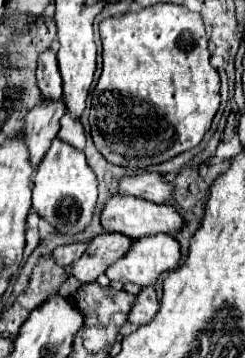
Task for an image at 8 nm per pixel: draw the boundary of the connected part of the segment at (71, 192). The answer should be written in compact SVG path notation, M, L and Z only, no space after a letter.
M55 138L49 148L49 154L45 156L45 162L41 162L41 166L35 172L33 208L57 232L75 236L81 230L85 230L93 218L97 204L97 188L99 184L95 172L85 162L85 154Z

